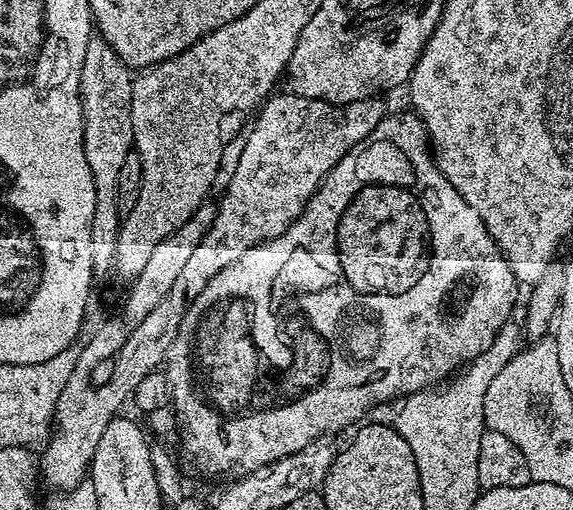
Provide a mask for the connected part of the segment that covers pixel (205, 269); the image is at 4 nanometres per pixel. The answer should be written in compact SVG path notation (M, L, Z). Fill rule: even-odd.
M291 90L284 93L273 94L260 105L255 113L256 121L247 129L248 137L244 140L244 149L236 160L236 169L224 188L224 197L218 201L216 217L213 225L206 230L205 236L194 249L194 254L187 259L186 266L182 269L180 280L176 281L173 289L166 294L166 298L147 314L148 324L144 328L133 327L127 333L118 355L115 357L116 365L110 382L104 386L96 386L91 380L84 380L84 368L74 368L70 374L70 382L62 386L62 394L58 398L56 418L50 439L47 441L44 452L44 480L53 484L53 489L72 489L82 483L90 472L90 465L94 458L94 450L98 450L98 441L106 426L110 426L112 420L117 419L120 407L127 400L133 399L136 387L138 387L144 375L155 372L161 367L160 363L169 359L172 343L180 332L180 321L187 312L190 300L184 296L193 295L192 288L187 280L200 280L211 278L221 272L226 266L230 266L237 258L244 255L247 248L253 248L261 243L271 232L272 236L281 236L286 229L293 224L304 212L308 205L308 199L317 192L325 176L333 166L343 158L356 144L362 143L371 132L384 121L386 109L383 99L369 98L360 101L359 104L327 104L325 100L314 98L302 98ZM272 220L272 230L268 232L267 224Z

